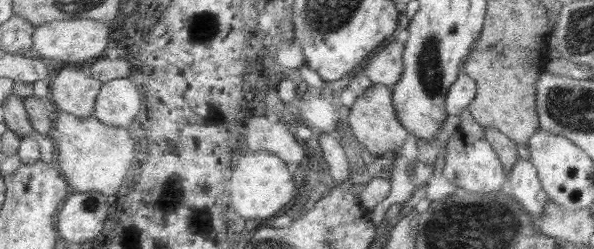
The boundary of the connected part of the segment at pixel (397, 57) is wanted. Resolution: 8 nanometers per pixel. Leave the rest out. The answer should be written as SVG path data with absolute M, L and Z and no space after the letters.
M394 41L381 49L367 63L363 73L374 83L383 84L392 90L403 71L403 45Z

